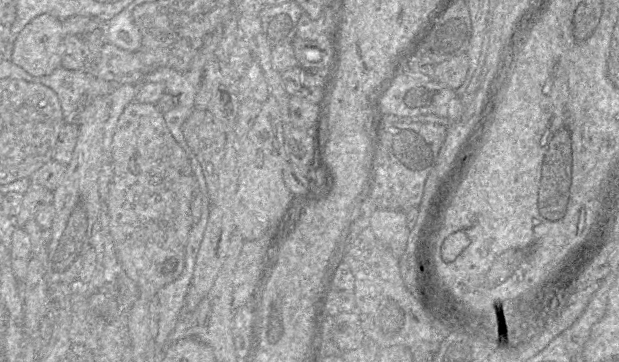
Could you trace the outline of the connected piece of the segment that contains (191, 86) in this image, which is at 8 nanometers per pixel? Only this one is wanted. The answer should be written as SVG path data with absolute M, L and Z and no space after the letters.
M222 22L212 32L206 35L201 48L198 50L196 56L191 63L190 68L187 71L177 71L170 67L160 67L146 75L142 82L161 82L165 85L165 93L168 93L176 98L176 105L174 106L174 108L166 112L163 117L174 139L185 149L188 154L191 153L184 139L182 124L190 116L194 109L195 97L201 86L205 64L209 60L215 58L214 50L218 45L221 37Z

